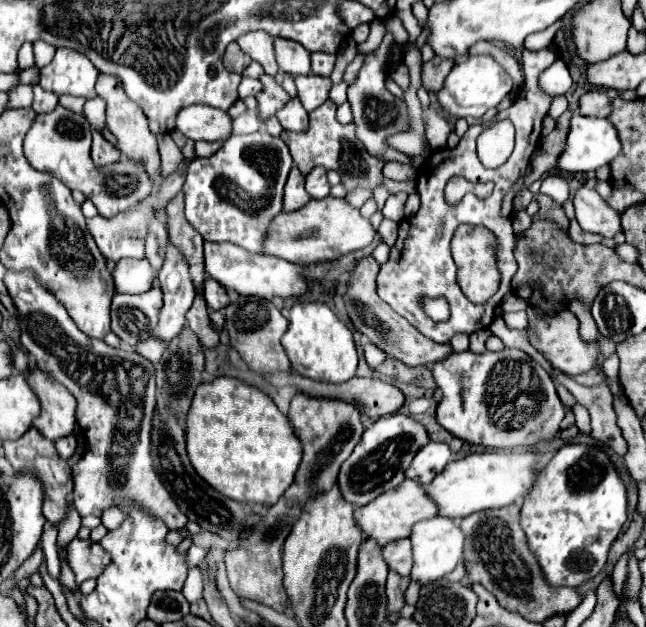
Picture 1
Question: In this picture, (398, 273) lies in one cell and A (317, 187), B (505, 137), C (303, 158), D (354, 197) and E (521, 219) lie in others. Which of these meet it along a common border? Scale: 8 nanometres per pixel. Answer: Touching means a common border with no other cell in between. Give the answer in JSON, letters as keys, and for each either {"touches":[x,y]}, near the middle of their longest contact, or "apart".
{"A":"apart","B":{"touches":[479,157]},"C":{"touches":[416,184]},"D":"apart","E":{"touches":[512,225]}}

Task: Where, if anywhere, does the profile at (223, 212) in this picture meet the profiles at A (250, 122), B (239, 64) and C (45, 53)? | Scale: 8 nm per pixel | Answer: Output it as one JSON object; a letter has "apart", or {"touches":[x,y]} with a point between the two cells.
{"A":{"touches":[246,133]},"B":"apart","C":"apart"}

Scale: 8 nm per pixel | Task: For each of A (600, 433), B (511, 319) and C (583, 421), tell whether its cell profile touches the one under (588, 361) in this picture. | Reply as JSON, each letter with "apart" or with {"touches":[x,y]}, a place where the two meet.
{"A":{"touches":[562,371]},"B":{"touches":[527,318]},"C":"apart"}

